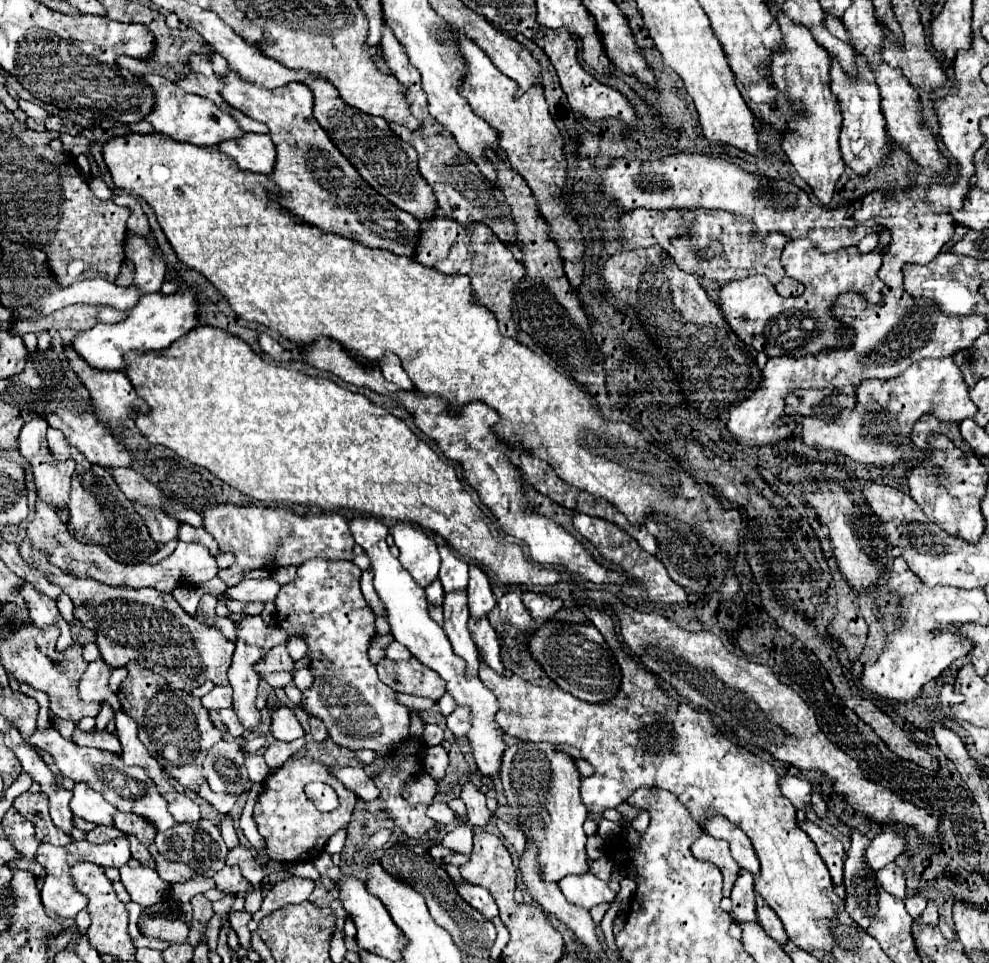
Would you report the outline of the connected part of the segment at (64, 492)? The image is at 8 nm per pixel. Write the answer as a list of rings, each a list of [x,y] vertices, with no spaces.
[[[34,419],[28,421],[18,437],[18,449],[20,453],[28,459],[28,463],[34,469],[34,479],[36,479],[36,489],[38,489],[38,497],[44,503],[50,503],[50,507],[56,511],[56,507],[68,507],[68,499],[70,499],[70,477],[74,473],[74,461],[58,461],[52,457],[48,443],[46,443],[46,429],[48,423],[42,419]]]

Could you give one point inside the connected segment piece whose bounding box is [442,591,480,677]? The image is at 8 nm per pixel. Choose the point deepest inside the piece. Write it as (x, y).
(456, 615)

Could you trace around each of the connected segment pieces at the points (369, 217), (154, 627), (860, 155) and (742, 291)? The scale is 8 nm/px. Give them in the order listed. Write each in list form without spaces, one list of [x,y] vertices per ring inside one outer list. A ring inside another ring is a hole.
[[[232,69],[222,75],[222,83],[224,89],[220,95],[228,105],[262,121],[270,129],[270,139],[276,147],[276,163],[266,177],[278,187],[274,199],[284,209],[322,231],[340,233],[366,247],[376,247],[376,241],[384,241],[386,251],[402,251],[402,255],[414,253],[420,223],[378,195],[334,147],[312,115],[314,95],[310,87],[304,87],[304,83],[288,83],[268,91],[266,87],[256,87],[246,79],[240,79]]]
[[[28,541],[20,543],[20,555],[34,569],[42,569],[50,583],[58,585],[74,603],[74,617],[96,635],[98,649],[108,667],[126,667],[128,663],[140,663],[160,675],[164,675],[168,687],[192,691],[206,679],[216,685],[228,685],[228,669],[234,653],[234,645],[212,625],[200,623],[192,615],[172,615],[162,609],[162,593],[156,589],[130,589],[108,587],[94,579],[76,579],[64,571],[52,567],[44,551],[32,551]],[[198,651],[200,665],[196,667]]]
[[[854,49],[854,63],[856,63],[856,73],[850,75],[846,73],[838,59],[832,57],[830,65],[830,87],[832,93],[838,97],[838,105],[842,111],[842,133],[840,133],[840,149],[842,149],[842,159],[856,171],[856,173],[868,173],[874,169],[890,151],[888,151],[888,139],[886,139],[886,121],[880,111],[880,93],[878,85],[874,81],[874,75],[868,67],[868,61],[864,61],[864,55]]]
[[[880,237],[880,247],[872,253],[862,255],[856,247],[846,247],[834,253],[822,253],[814,247],[814,243],[810,239],[798,239],[798,241],[788,241],[784,251],[782,251],[782,265],[786,269],[786,275],[792,275],[794,279],[798,279],[806,289],[800,297],[782,297],[776,293],[774,285],[764,279],[764,275],[756,275],[756,277],[744,277],[744,279],[736,279],[736,281],[728,281],[718,289],[718,307],[722,311],[722,317],[726,319],[726,323],[730,325],[730,329],[748,345],[754,347],[756,351],[766,353],[768,357],[804,357],[804,355],[818,355],[824,349],[832,351],[832,349],[848,349],[854,343],[854,335],[850,327],[844,327],[844,323],[840,323],[834,315],[832,315],[832,305],[834,299],[840,297],[846,291],[857,291],[862,293],[862,297],[872,303],[878,305],[882,303],[882,281],[878,279],[878,269],[882,265],[882,255],[880,249],[886,243],[886,237]]]

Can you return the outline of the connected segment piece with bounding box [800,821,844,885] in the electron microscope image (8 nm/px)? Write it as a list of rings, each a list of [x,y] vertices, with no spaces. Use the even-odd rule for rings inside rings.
[[[804,821],[804,823],[800,823],[800,827],[816,843],[818,853],[824,859],[824,863],[826,863],[830,875],[832,875],[834,885],[842,885],[844,883],[842,881],[842,867],[844,867],[844,849],[842,849],[842,843],[834,835],[826,833],[824,829],[820,829],[816,823]]]

